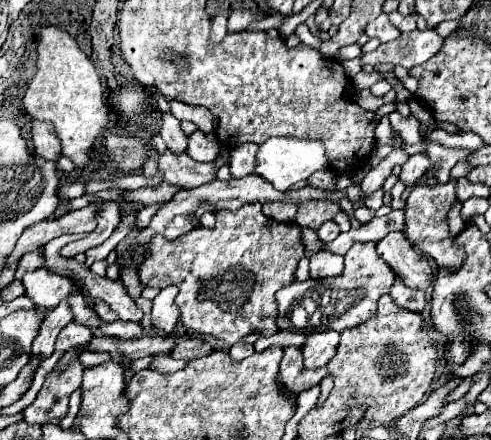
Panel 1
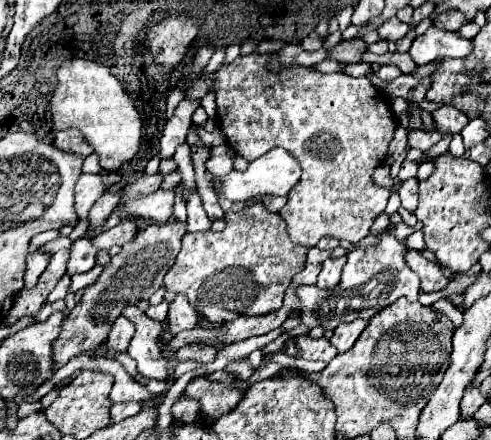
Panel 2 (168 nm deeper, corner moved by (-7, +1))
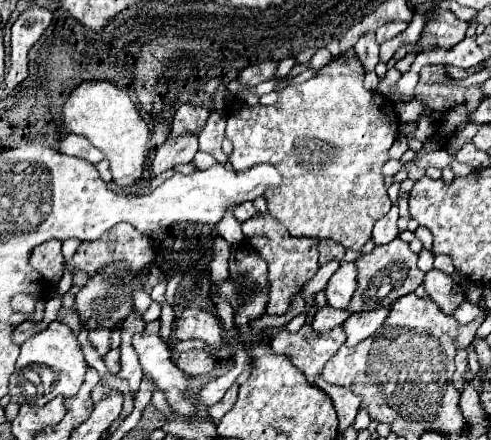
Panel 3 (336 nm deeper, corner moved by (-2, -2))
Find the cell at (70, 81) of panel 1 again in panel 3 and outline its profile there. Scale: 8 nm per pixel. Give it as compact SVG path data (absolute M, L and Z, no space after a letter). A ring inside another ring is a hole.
M82 81L76 89L68 93L62 115L64 125L70 133L84 135L94 147L98 147L106 155L116 185L126 187L142 177L150 129L124 89L118 89L110 81Z

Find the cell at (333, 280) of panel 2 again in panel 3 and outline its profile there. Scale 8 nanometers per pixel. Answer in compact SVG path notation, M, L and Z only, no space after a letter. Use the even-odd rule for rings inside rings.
M342 263L324 287L328 305L334 309L346 309L356 289L356 267L354 263Z

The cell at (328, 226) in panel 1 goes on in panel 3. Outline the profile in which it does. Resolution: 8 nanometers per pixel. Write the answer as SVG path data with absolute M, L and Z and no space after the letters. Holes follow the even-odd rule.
M320 241L320 263L326 263L330 259L340 259L344 255L344 247L338 245L336 241Z

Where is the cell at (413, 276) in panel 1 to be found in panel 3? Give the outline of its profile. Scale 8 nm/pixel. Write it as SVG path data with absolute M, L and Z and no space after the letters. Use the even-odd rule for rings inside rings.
M428 271L424 273L424 281L422 287L426 289L428 297L446 313L452 315L460 303L464 303L464 291L458 283L454 283L454 279L442 271ZM456 295L456 297L454 297Z

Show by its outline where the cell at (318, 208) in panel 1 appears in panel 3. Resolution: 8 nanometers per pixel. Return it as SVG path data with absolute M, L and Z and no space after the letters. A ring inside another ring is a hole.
M332 61L320 75L282 91L274 105L248 107L238 101L236 109L228 113L226 137L234 145L230 155L232 167L242 171L254 163L266 161L276 165L282 173L282 187L268 189L266 199L268 213L288 229L290 237L334 239L346 249L360 251L372 237L374 223L392 207L382 177L382 165L388 161L388 149L398 135L398 119L390 101L364 87L364 73L366 71L358 61Z

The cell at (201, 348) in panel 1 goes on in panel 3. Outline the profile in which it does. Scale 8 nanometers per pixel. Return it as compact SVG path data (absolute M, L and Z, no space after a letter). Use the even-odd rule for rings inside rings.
M190 349L178 355L176 365L186 375L206 375L214 367L214 359L204 349Z

